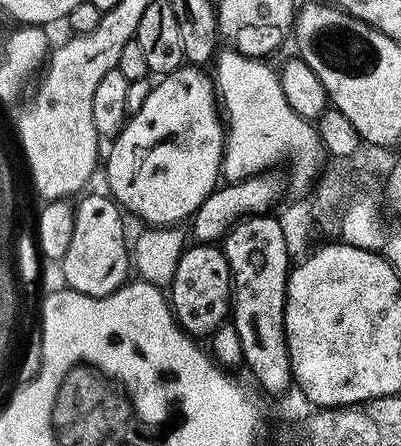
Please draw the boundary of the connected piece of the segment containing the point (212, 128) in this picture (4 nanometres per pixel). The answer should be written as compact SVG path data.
M182 65L173 71L171 74L156 80L157 84L149 91L149 96L141 103L141 108L134 110L132 114L128 116L127 122L123 130L121 130L116 137L112 140L113 148L109 151L109 160L104 160L103 171L105 167L105 179L109 182L109 188L107 188L108 194L112 196L114 200L126 212L129 211L133 215L138 215L139 218L145 222L145 225L181 225L184 224L190 217L194 216L196 211L219 183L219 176L222 174L222 155L225 153L226 142L226 128L223 126L222 116L219 114L219 95L215 90L215 83L212 78L209 79L204 75L202 68L197 65Z

